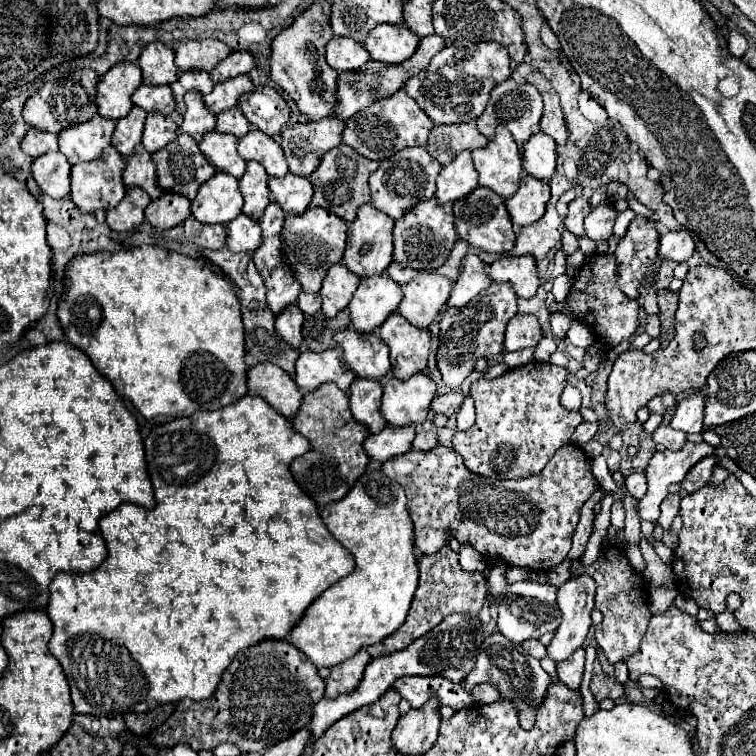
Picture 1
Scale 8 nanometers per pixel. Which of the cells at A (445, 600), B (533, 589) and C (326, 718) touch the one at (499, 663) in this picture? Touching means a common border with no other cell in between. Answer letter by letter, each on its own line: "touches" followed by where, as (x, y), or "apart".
A: apart
B: touches (508, 638)
C: touches (476, 659)

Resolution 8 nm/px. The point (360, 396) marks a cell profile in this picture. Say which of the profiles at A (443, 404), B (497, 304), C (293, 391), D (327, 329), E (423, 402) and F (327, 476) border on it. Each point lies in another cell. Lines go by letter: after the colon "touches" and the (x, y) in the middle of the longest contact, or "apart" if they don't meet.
A: apart
B: apart
C: apart
D: apart
E: touches (380, 406)
F: touches (354, 417)

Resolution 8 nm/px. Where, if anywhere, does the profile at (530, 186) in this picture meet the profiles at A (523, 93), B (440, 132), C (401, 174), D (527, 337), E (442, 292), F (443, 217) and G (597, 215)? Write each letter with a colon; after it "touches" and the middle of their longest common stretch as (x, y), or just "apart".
A: apart
B: apart
C: apart
D: apart
E: apart
F: apart
G: apart

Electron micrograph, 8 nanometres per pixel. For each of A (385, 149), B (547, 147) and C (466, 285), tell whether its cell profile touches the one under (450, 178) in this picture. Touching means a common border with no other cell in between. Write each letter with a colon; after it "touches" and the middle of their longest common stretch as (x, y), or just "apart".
A: apart
B: apart
C: apart

